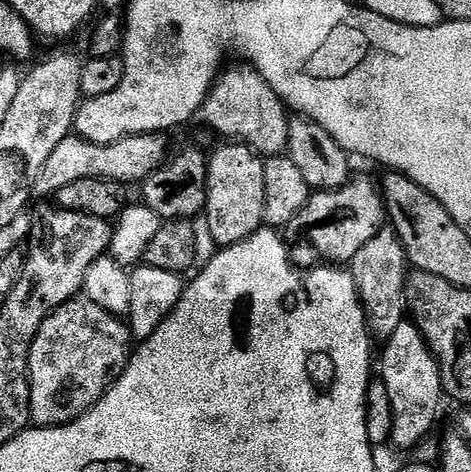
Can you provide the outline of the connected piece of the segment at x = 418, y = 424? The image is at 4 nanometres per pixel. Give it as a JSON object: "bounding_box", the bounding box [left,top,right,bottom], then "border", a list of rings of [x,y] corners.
{"bounding_box":[379,322,443,450],"border":[[[412,322],[400,324],[391,334],[391,338],[384,341],[382,350],[379,352],[379,378],[387,382],[387,390],[391,394],[391,410],[393,411],[393,439],[392,447],[397,450],[413,448],[433,428],[437,420],[437,411],[443,401],[443,389],[441,386],[441,366],[438,357],[430,350],[425,335],[419,331],[417,325]]]}

